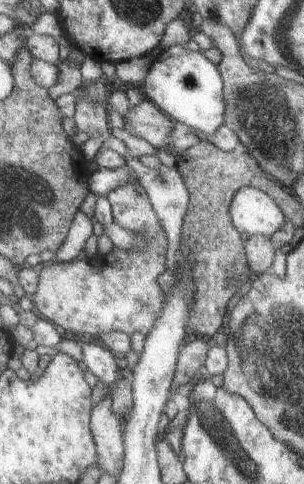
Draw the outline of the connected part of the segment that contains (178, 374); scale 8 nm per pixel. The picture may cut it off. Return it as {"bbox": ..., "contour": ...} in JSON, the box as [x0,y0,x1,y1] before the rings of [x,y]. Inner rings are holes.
{"bbox":[174,337,210,391],"contour":[[[192,337],[186,347],[180,349],[178,355],[178,369],[174,371],[174,391],[188,383],[198,371],[202,371],[206,357],[208,357],[210,341],[202,341],[202,337]]]}

